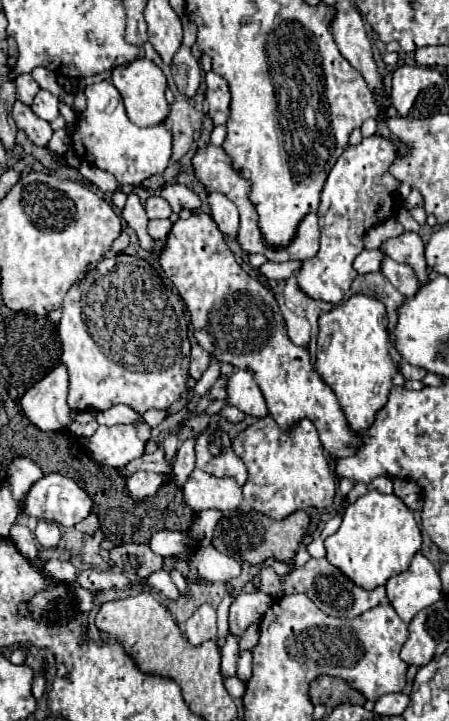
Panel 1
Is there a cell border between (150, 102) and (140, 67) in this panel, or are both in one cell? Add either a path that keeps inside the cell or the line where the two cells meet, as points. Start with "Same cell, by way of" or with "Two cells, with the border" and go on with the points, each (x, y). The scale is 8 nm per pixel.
Same cell, by way of (150, 85)

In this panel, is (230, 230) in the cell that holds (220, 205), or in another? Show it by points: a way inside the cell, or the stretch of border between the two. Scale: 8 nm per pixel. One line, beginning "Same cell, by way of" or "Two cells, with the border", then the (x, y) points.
Same cell, by way of (226, 218)

